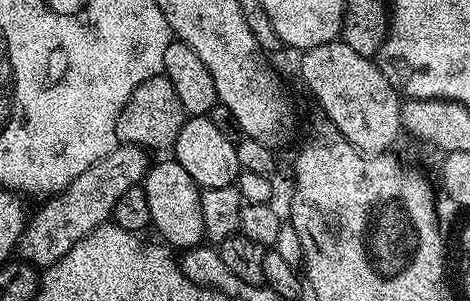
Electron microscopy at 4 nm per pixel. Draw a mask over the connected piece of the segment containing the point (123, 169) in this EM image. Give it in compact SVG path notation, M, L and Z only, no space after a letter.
M120 144L110 151L105 158L75 178L66 189L50 196L36 213L34 211L19 238L16 247L18 258L40 269L51 267L92 229L103 226L110 220L118 198L142 182L150 164L148 152L141 147Z

